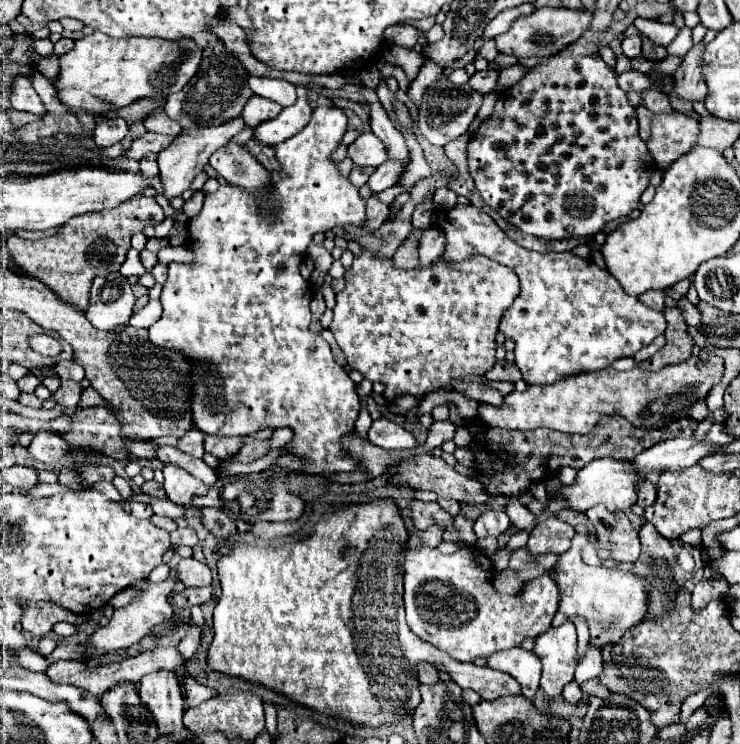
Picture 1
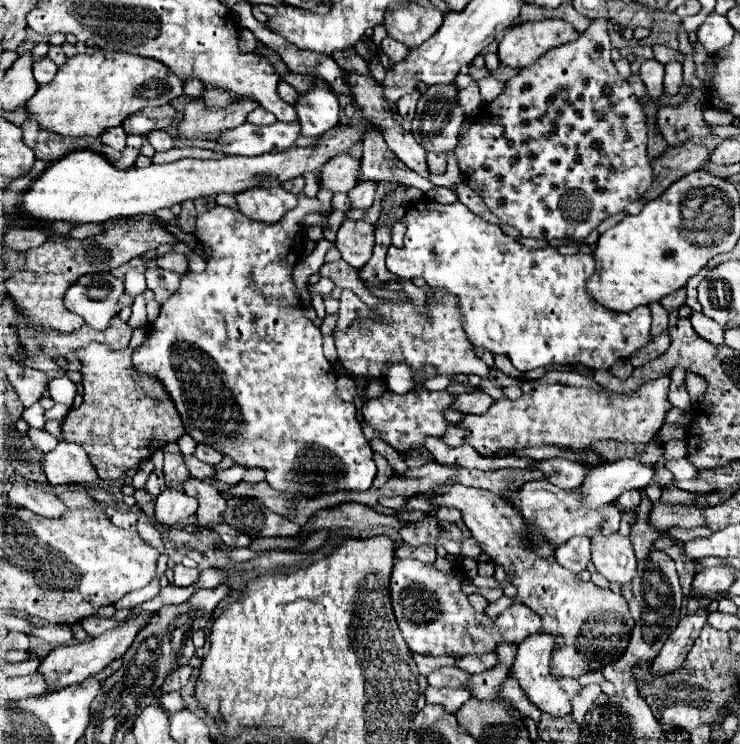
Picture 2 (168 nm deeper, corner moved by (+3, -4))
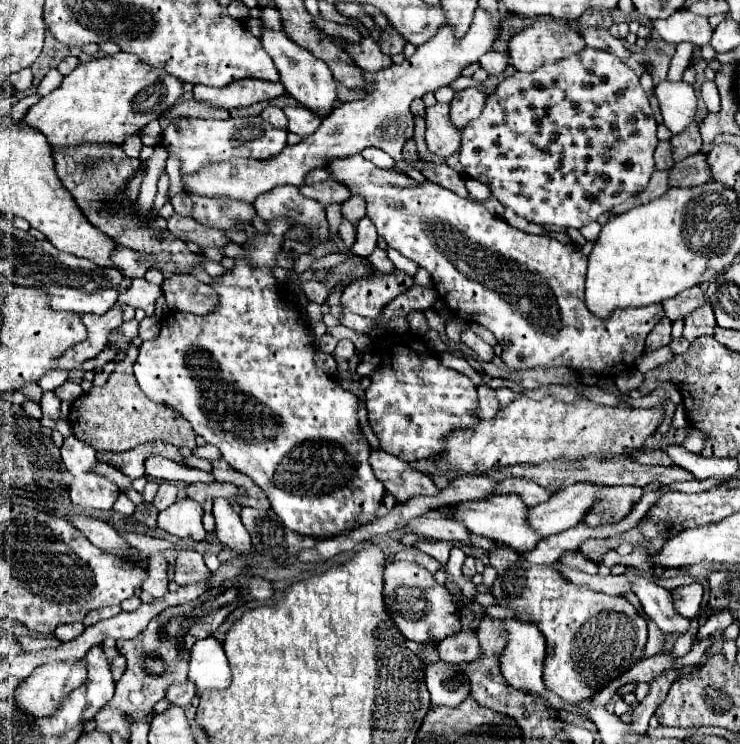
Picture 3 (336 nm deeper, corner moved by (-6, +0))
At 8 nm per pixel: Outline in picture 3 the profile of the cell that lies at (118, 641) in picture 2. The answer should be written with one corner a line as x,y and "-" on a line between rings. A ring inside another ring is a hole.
52,662
52,664
44,664
40,668
36,668
36,672
32,672
26,680
20,682
20,688
14,692
14,704
38,718
38,716
54,716
54,712
60,708
62,700
74,690
78,688
82,682
86,680
86,668
84,662
76,662
76,664
64,664
64,662

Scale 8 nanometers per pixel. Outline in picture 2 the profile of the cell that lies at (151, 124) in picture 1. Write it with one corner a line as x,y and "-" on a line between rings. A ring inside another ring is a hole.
157,130
147,136
149,144
155,148
155,152
165,152
173,148
173,136
167,130

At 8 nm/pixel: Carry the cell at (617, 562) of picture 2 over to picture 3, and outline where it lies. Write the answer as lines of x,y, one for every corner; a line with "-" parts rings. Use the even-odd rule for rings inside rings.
626,568
626,576
632,584
632,590
636,592
636,596
640,598
642,606
644,606
644,612
650,620
656,622
656,626
666,634
666,636
680,636
680,634
686,634
690,630
690,618
684,618
680,616
674,608
672,608
672,596
670,596
670,590
646,580
646,578
640,578
640,576
634,576
630,572
630,568

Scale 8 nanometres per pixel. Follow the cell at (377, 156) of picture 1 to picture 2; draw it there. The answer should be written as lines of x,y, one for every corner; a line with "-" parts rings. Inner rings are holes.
349,152
331,158
321,172
321,184
333,192
349,192
357,184
357,174
361,170
361,160

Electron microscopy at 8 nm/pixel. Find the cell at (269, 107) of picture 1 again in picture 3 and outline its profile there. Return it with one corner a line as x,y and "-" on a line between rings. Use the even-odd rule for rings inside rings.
268,106
260,116
262,116
262,120
270,122
274,128
282,128
282,130
286,130
286,128
288,128
288,120
286,120
286,116
284,116
282,108

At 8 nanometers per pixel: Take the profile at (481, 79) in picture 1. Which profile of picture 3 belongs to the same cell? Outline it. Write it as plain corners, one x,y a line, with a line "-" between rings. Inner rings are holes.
466,88
466,90
456,92
456,96
450,104
450,122
458,130
466,128
466,124
470,120
480,116
480,112
484,108
484,100
486,100
486,96
478,88

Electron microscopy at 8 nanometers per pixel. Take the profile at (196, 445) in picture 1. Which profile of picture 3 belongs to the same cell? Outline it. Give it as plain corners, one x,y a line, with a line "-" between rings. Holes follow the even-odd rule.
160,482
158,494
156,494
156,498
152,500
152,506
154,506
156,510
168,508
170,504
176,502
176,492
178,492
178,488
176,488
174,482

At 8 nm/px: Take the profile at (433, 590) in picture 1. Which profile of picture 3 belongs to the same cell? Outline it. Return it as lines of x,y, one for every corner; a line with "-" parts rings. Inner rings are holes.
388,562
384,566
384,602
396,628
406,640
426,642
434,638
440,642
460,630
460,610
454,604
452,594
444,586
438,586
428,570
416,564

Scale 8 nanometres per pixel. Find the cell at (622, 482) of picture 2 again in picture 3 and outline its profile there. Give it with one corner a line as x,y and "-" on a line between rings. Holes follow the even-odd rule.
578,482
562,488
556,496
552,496
552,500
528,510
530,528
544,538
574,528
580,524
580,516
588,512
588,506
592,506
596,488
600,486
590,482

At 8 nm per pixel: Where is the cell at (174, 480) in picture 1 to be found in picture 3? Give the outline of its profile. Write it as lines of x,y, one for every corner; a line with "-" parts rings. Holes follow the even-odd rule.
190,498
174,502
158,514
158,528
176,538
202,542
206,538
206,530
202,526
202,506

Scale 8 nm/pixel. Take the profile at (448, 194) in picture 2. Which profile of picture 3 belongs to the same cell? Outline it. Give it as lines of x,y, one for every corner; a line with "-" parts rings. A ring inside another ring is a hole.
478,8
474,14
474,20
470,24
470,30
462,40
454,40
454,32
448,26
442,26
436,36
432,36
428,42
416,48
416,54
406,58
402,64
392,64
388,68
382,68
378,72
366,72
362,74
366,82
366,96
362,100
354,100
348,104
342,104
332,110
332,114
324,116
320,128
308,136
306,140
286,146
278,156
272,160
230,160
224,164
208,166
196,174
184,176
184,190
196,192
200,196
224,196
224,198
236,198
244,202
254,202
260,194
270,192
276,186
292,184
302,186
304,176
314,168
324,168
324,164
332,158
344,158
362,152
368,146
376,146
384,152
388,152
396,168
414,178
416,182
426,180
420,170
406,164
402,158
402,146
408,138
414,134
414,118
410,114
410,102
414,98
424,96
426,92
434,92
442,86
448,86
452,80
456,80
472,62
478,62
482,54
486,54
496,36
500,26
494,24
494,20

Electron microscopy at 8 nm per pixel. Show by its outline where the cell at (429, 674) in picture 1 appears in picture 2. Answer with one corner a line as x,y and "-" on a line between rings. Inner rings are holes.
437,668
427,676
429,686
433,688
463,688
469,674
461,668

